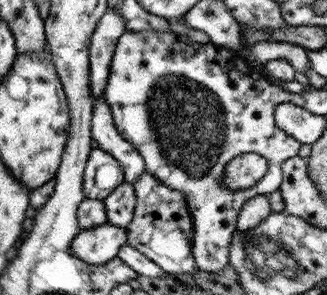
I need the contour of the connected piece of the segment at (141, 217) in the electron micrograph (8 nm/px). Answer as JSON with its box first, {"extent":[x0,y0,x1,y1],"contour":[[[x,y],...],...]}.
{"extent":[126,172,199,274],"contour":[[[148,172],[140,174],[133,185],[136,205],[134,217],[126,226],[126,244],[155,262],[165,273],[195,274],[199,272],[199,266],[195,263],[192,254],[194,222],[184,194],[159,182],[155,175]]]}

